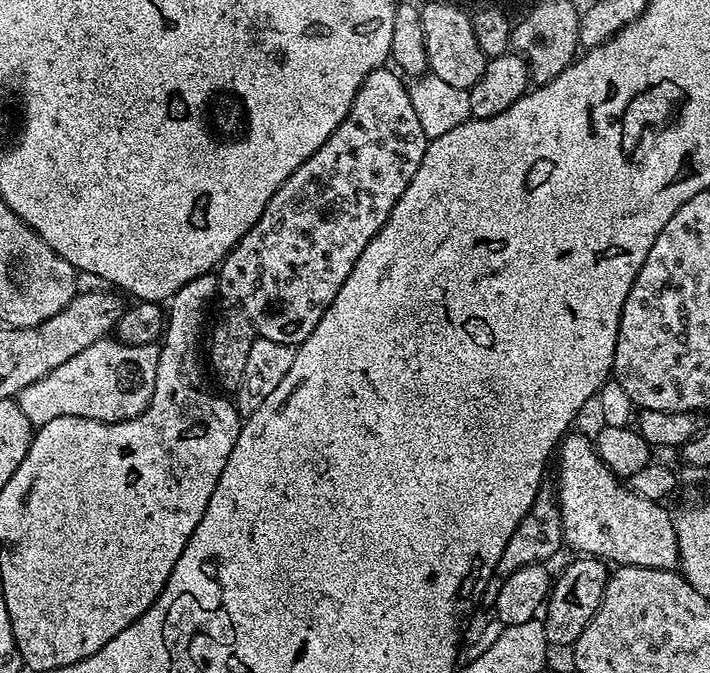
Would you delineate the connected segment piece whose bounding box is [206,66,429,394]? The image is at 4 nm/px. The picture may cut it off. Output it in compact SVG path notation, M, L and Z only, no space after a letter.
M388 66L373 70L362 82L358 94L354 94L354 102L350 106L346 118L342 118L340 125L332 131L330 138L324 140L321 148L317 148L314 154L310 154L310 158L306 158L306 162L302 162L302 166L298 166L298 170L294 170L294 174L290 174L290 178L286 178L286 182L282 182L282 186L274 194L274 198L270 198L270 202L266 202L266 210L262 210L258 222L254 222L254 226L250 226L250 230L236 243L235 248L224 257L219 265L218 305L220 304L221 320L220 325L212 332L212 349L209 352L207 349L206 356L207 359L208 356L212 359L210 372L214 380L214 375L216 375L217 381L215 380L215 383L225 393L232 394L239 389L240 377L246 366L248 351L256 339L298 346L311 334L314 326L318 326L322 314L326 314L330 302L334 302L334 298L338 298L338 290L342 290L346 278L350 278L350 270L354 270L354 262L358 262L362 250L366 250L366 246L374 238L374 234L378 234L378 230L382 230L386 218L390 218L390 210L398 202L398 198L402 198L406 186L410 186L410 178L414 178L414 174L418 174L418 166L422 166L422 154L426 154L428 142L429 138L422 130L422 122L418 122L418 113L414 110L414 102L410 102L408 84L402 79L401 73Z

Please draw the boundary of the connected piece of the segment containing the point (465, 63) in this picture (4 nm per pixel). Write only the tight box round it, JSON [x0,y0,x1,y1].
[420,4,486,88]

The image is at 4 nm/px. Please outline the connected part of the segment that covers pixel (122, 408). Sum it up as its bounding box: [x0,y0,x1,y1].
[18,338,160,426]

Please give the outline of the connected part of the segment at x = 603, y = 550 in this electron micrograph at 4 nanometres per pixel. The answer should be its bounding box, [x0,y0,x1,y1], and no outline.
[554,435,679,572]

